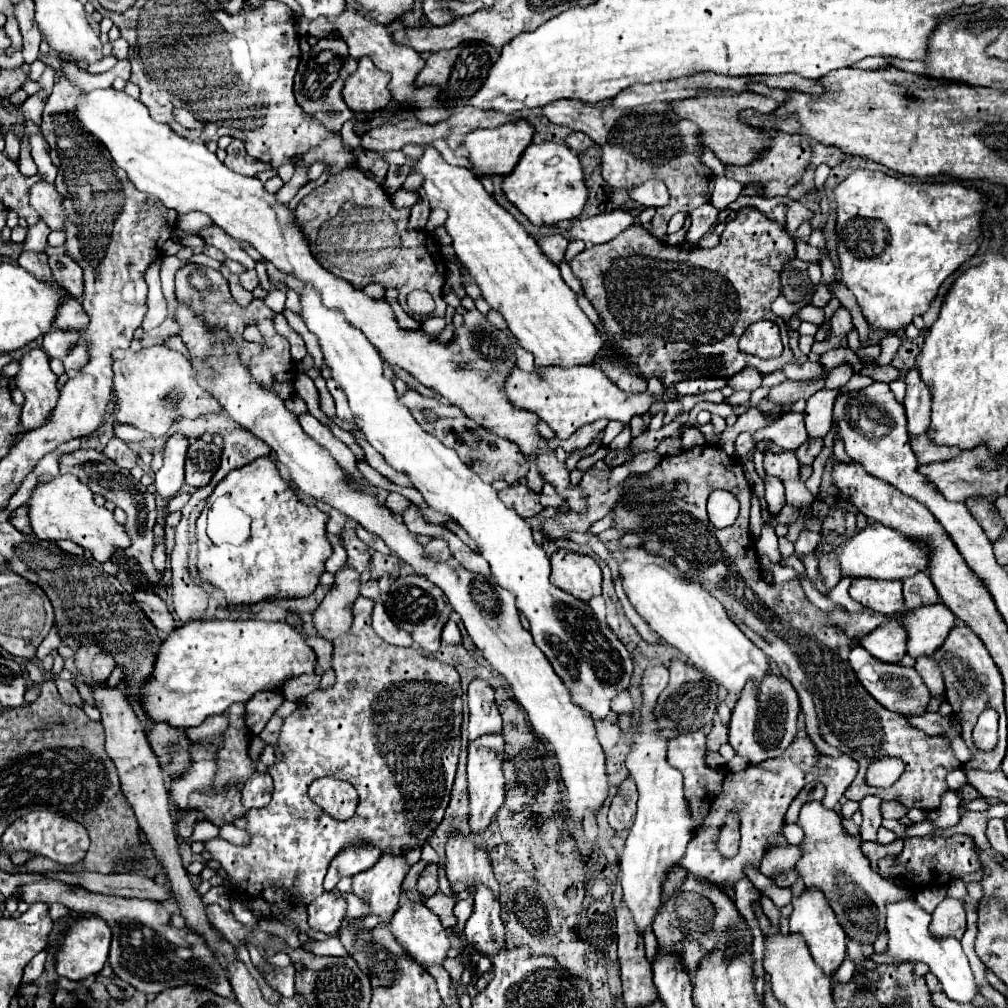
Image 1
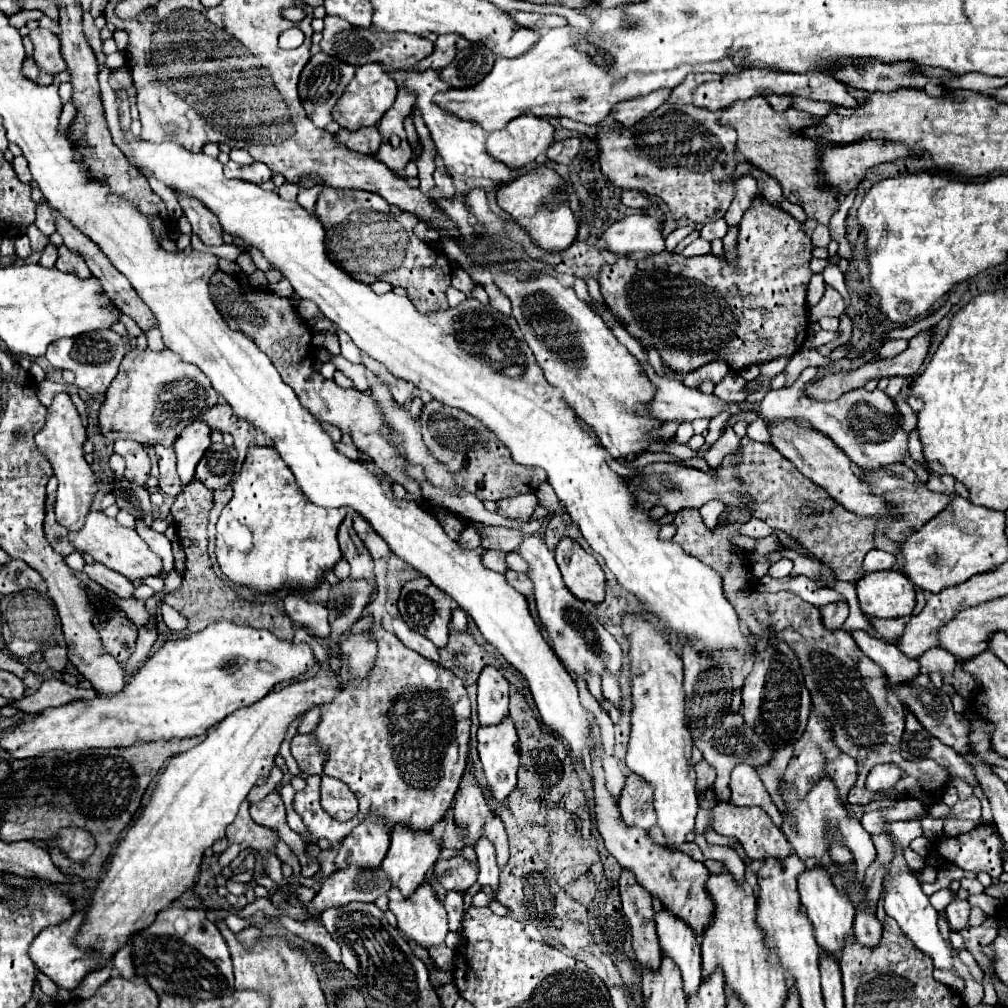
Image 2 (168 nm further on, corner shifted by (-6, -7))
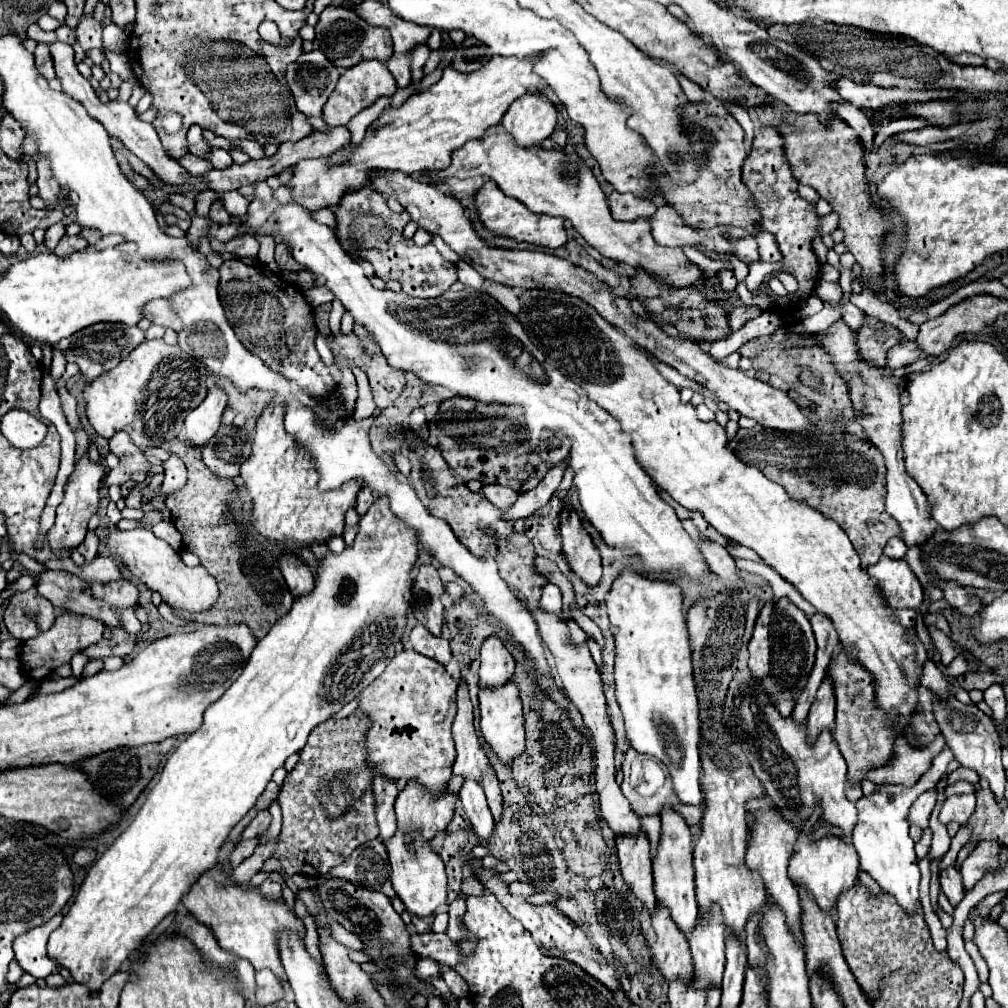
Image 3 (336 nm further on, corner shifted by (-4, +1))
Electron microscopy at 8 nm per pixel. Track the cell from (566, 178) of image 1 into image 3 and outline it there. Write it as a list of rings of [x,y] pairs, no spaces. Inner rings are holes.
[[[486,181],[482,185],[482,189],[476,195],[476,207],[478,207],[478,215],[484,221],[484,225],[490,231],[494,231],[496,235],[512,237],[516,241],[526,241],[526,243],[532,243],[536,247],[548,247],[548,249],[562,247],[568,241],[568,235],[566,235],[564,219],[562,217],[550,217],[550,215],[532,213],[518,199],[504,195],[498,189],[498,185],[494,185],[494,181]]]

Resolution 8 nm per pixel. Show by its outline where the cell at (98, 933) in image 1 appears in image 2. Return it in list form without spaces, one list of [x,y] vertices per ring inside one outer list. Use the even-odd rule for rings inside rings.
[[[74,913],[70,919],[62,921],[60,925],[52,925],[52,927],[46,927],[44,931],[38,933],[38,937],[32,941],[30,949],[28,949],[28,957],[32,959],[34,967],[44,973],[46,977],[50,977],[58,987],[64,987],[68,991],[72,991],[82,979],[84,975],[88,975],[96,963],[98,963],[98,955],[92,953],[92,951],[86,951],[86,949],[80,949],[80,947],[74,947],[70,941],[76,937],[80,925],[82,925],[82,915],[80,913]]]

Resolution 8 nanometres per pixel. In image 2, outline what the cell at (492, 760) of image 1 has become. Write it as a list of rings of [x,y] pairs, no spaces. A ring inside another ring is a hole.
[[[506,717],[498,725],[478,729],[478,753],[494,799],[504,801],[516,787],[516,771],[520,765],[518,735],[514,721]]]

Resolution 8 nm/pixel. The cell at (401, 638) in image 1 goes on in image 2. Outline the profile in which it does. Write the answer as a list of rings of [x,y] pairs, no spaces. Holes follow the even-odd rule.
[[[394,619],[394,633],[396,633],[396,637],[398,637],[406,647],[410,647],[412,651],[424,655],[424,657],[430,659],[430,661],[436,661],[436,663],[440,661],[438,647],[436,647],[430,639],[426,639],[424,635],[412,631],[402,619]]]

